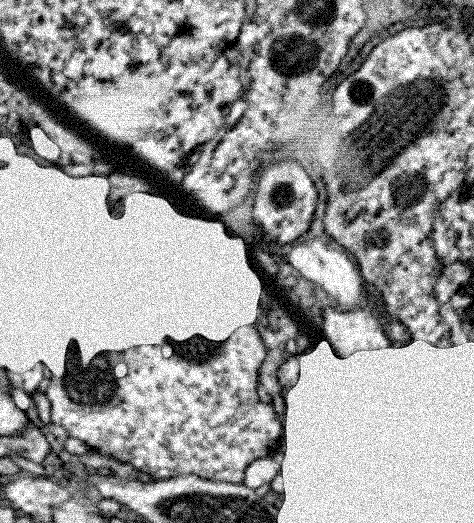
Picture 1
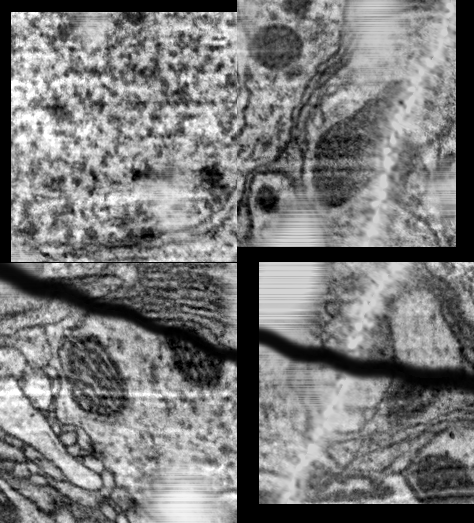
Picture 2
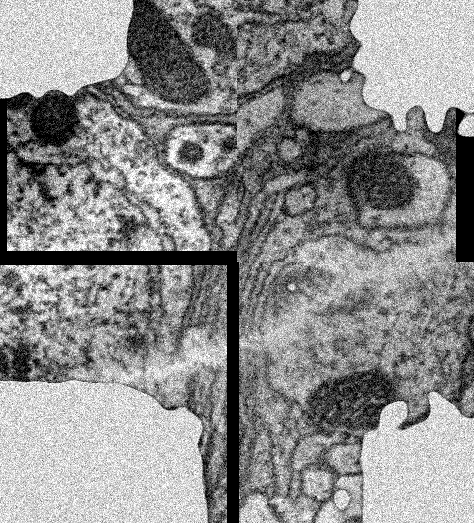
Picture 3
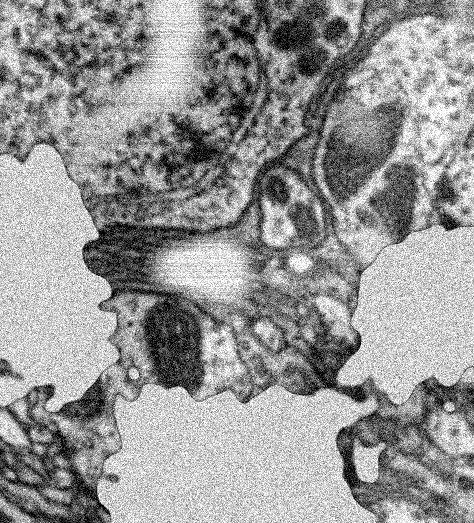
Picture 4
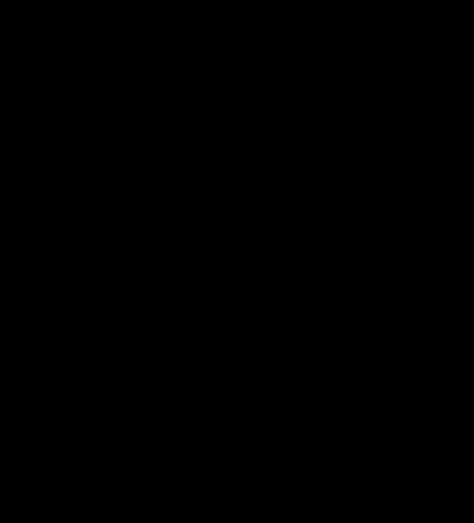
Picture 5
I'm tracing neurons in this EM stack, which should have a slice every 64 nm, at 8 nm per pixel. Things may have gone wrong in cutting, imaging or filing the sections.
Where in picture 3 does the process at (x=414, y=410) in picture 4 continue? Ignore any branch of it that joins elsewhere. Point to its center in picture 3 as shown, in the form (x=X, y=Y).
(x=328, y=101)

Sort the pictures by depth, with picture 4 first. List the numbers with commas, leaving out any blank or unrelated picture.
4, 2, 3, 1

